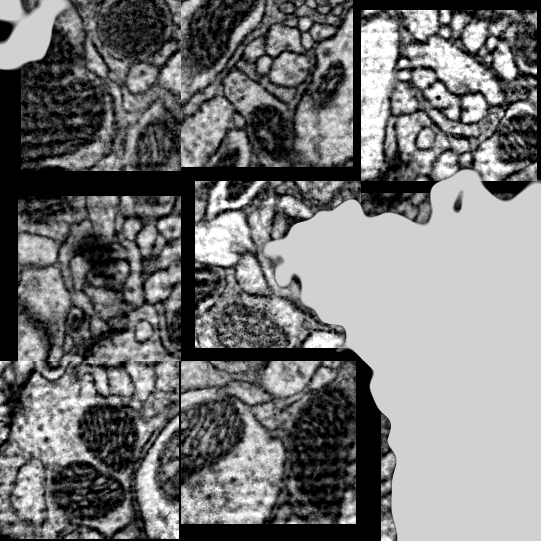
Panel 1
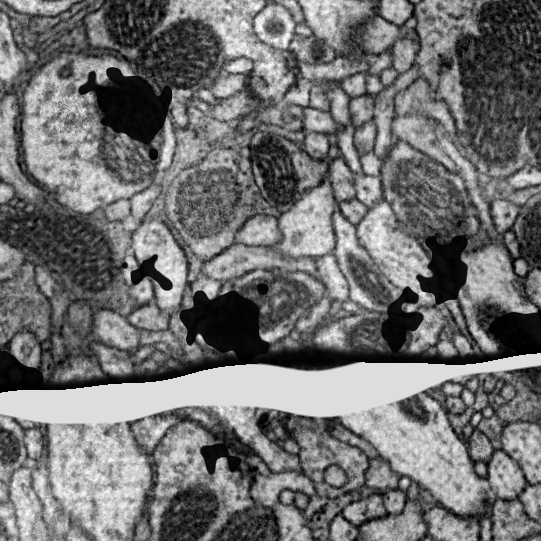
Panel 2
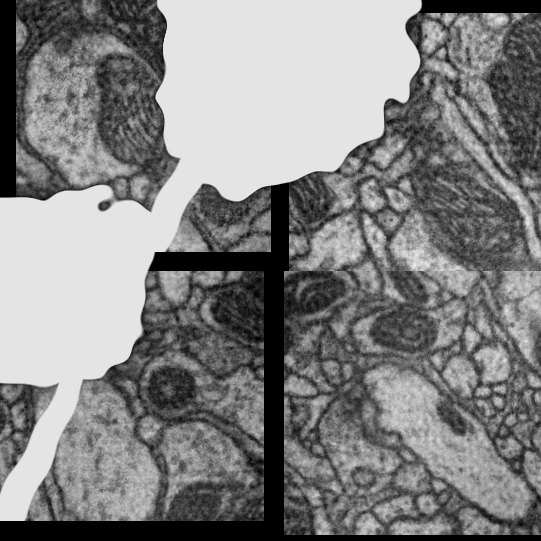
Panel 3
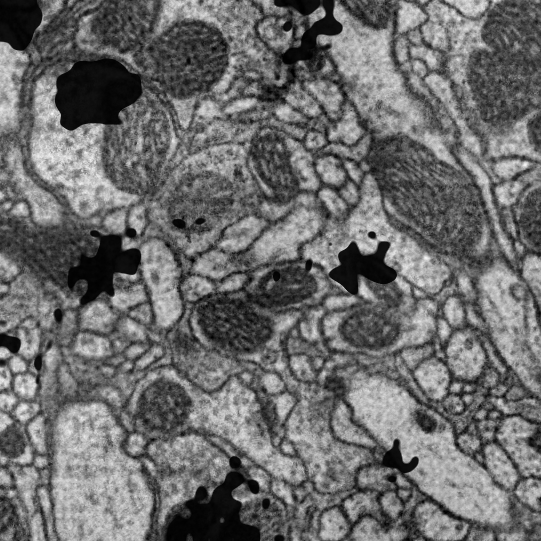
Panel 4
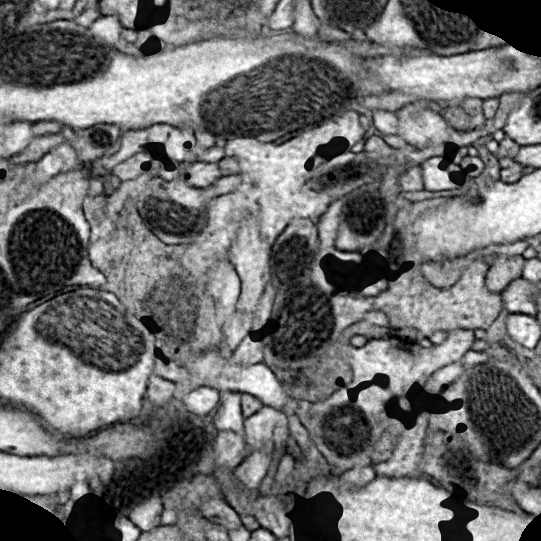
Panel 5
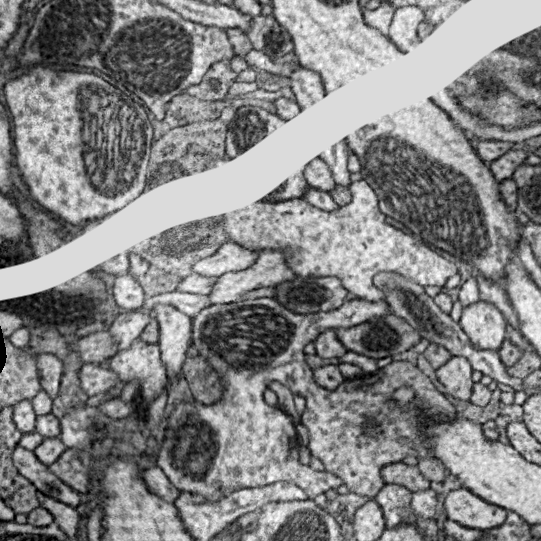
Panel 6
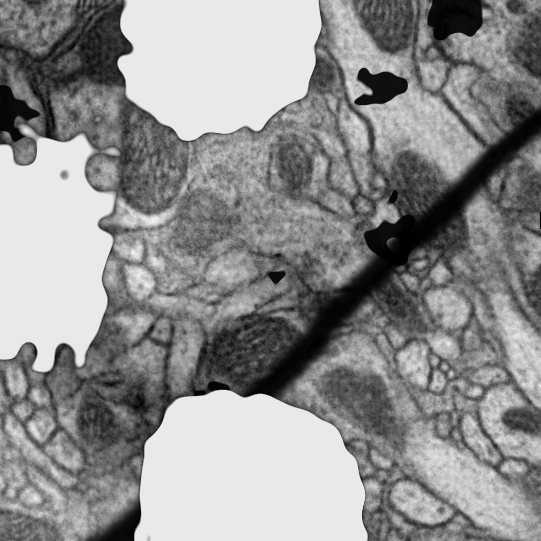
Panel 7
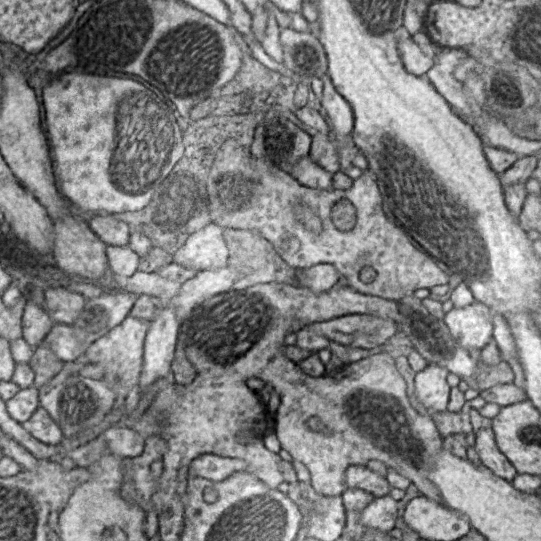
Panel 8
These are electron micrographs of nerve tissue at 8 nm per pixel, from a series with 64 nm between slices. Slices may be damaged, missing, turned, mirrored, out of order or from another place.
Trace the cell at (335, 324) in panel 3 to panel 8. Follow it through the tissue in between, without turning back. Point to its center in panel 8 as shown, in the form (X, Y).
(307, 341)

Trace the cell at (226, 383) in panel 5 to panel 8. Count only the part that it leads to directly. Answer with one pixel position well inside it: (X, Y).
(161, 344)

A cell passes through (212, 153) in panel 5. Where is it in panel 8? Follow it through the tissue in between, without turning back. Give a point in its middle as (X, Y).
(341, 113)

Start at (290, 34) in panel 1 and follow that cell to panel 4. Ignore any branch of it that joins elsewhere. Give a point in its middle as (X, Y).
(466, 356)

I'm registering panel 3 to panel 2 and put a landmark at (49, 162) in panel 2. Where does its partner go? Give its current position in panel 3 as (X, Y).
(46, 133)

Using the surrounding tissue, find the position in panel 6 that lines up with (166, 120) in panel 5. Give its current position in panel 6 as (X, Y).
(326, 81)

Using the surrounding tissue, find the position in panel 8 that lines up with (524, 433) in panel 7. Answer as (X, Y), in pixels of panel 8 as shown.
(539, 449)

